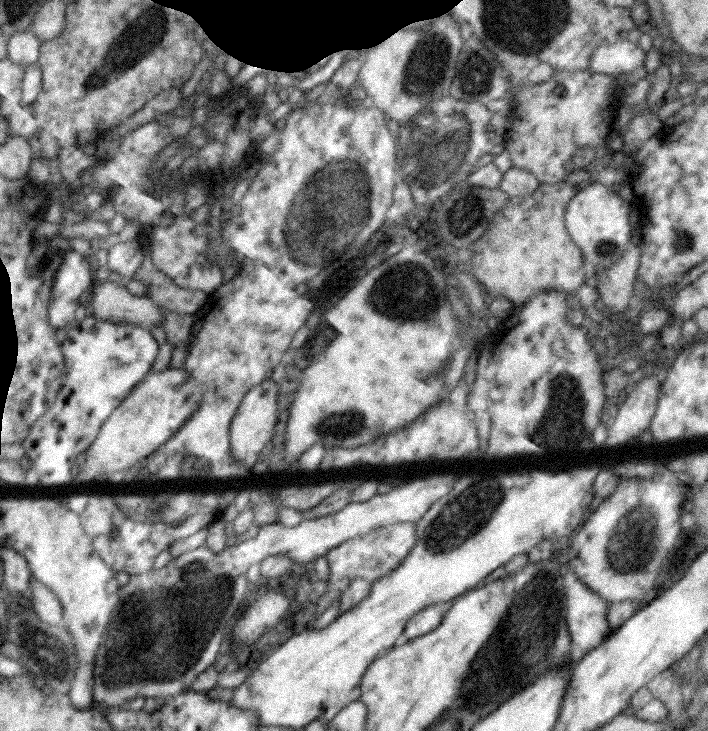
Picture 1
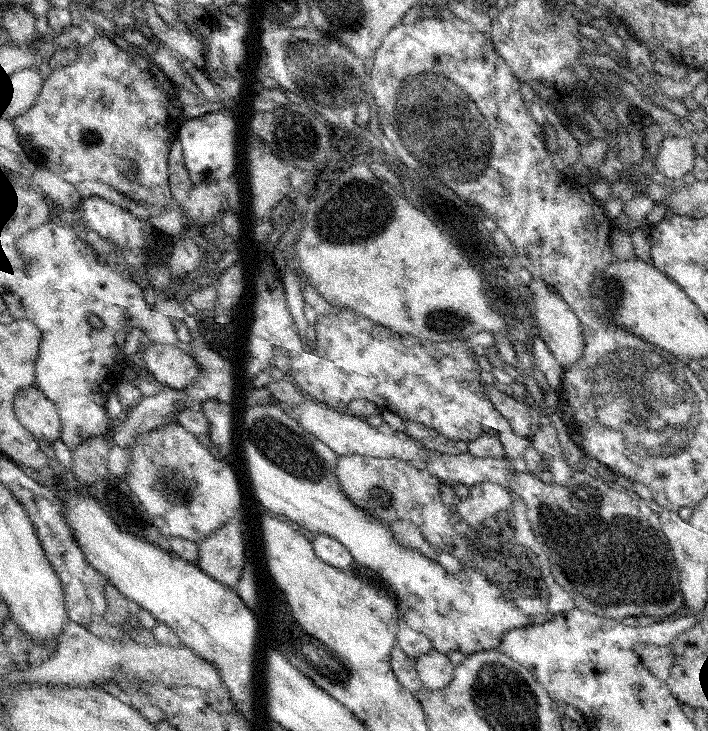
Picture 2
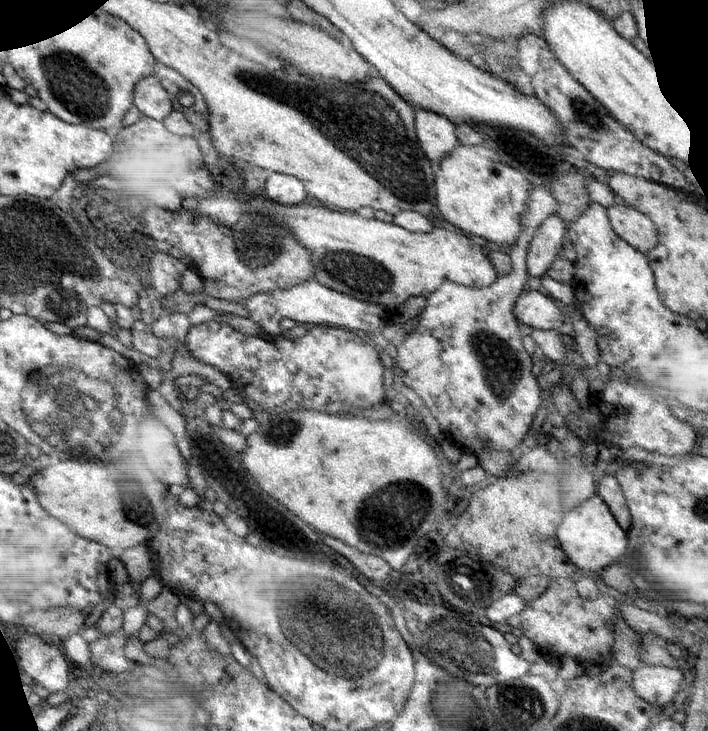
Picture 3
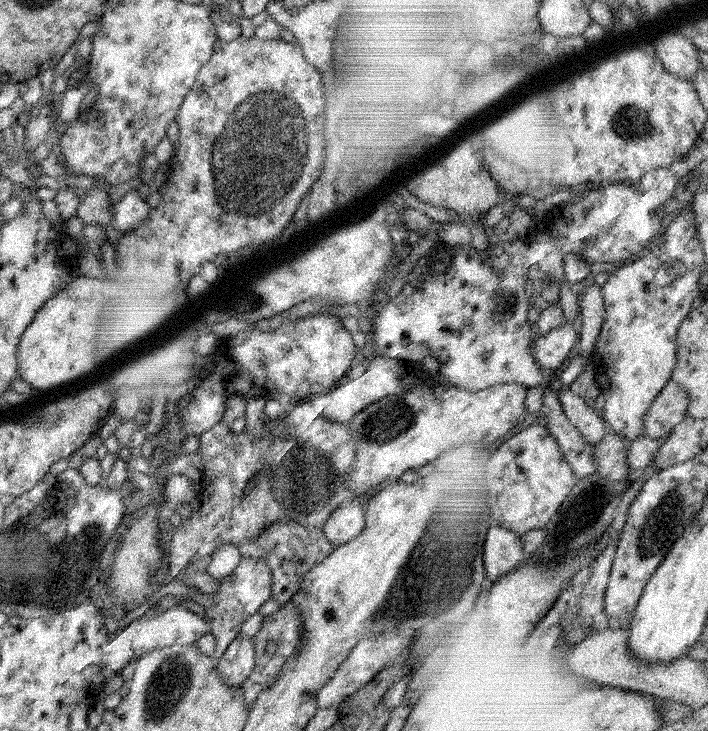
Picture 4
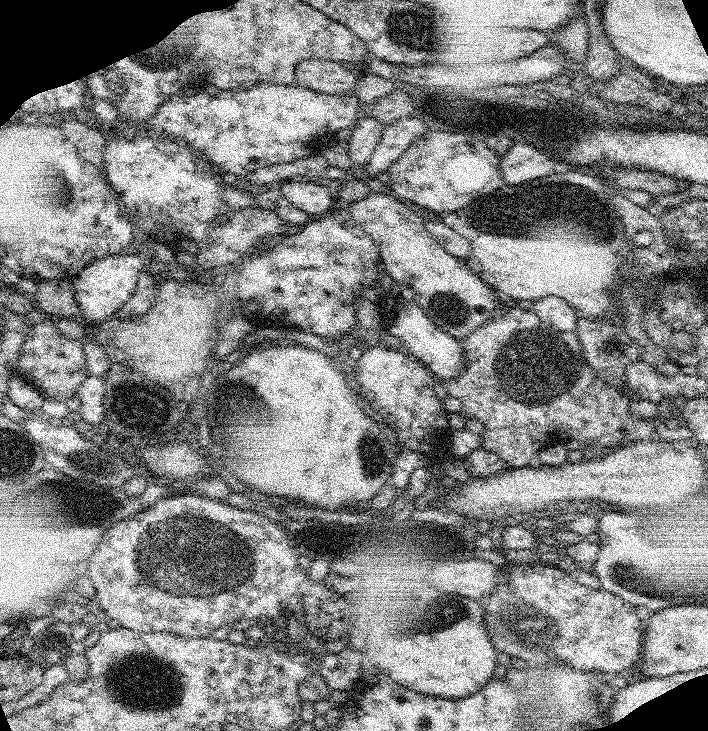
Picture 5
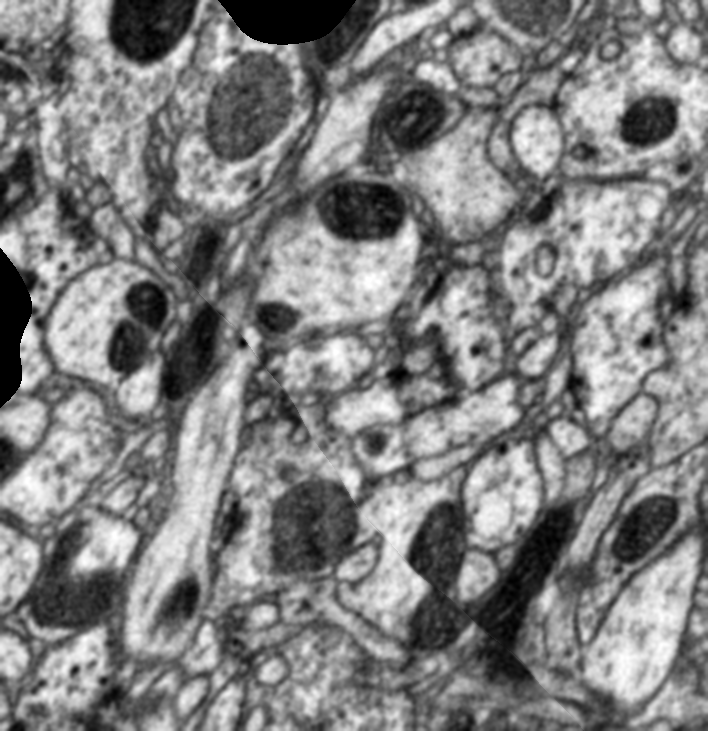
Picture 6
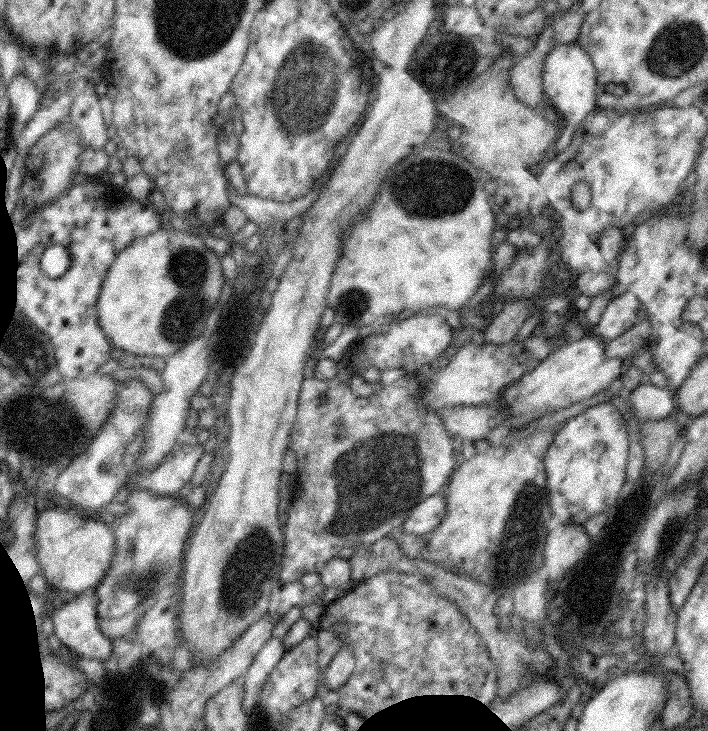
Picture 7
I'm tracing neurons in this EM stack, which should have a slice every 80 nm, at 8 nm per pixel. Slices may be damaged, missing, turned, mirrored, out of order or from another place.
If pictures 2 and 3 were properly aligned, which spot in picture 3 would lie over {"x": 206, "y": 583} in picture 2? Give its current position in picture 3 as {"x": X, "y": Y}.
{"x": 442, "y": 109}

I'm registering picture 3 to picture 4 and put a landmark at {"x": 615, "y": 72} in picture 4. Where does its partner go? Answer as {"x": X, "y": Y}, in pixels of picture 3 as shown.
{"x": 706, "y": 551}

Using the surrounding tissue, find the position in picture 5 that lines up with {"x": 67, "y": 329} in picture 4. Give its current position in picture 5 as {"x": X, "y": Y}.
{"x": 430, "y": 664}

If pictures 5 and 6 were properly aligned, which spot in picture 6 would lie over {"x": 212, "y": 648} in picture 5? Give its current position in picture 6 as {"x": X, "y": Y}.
{"x": 158, "y": 90}

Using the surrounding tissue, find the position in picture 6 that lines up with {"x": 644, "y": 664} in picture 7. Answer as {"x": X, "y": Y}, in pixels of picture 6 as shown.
{"x": 566, "y": 729}

